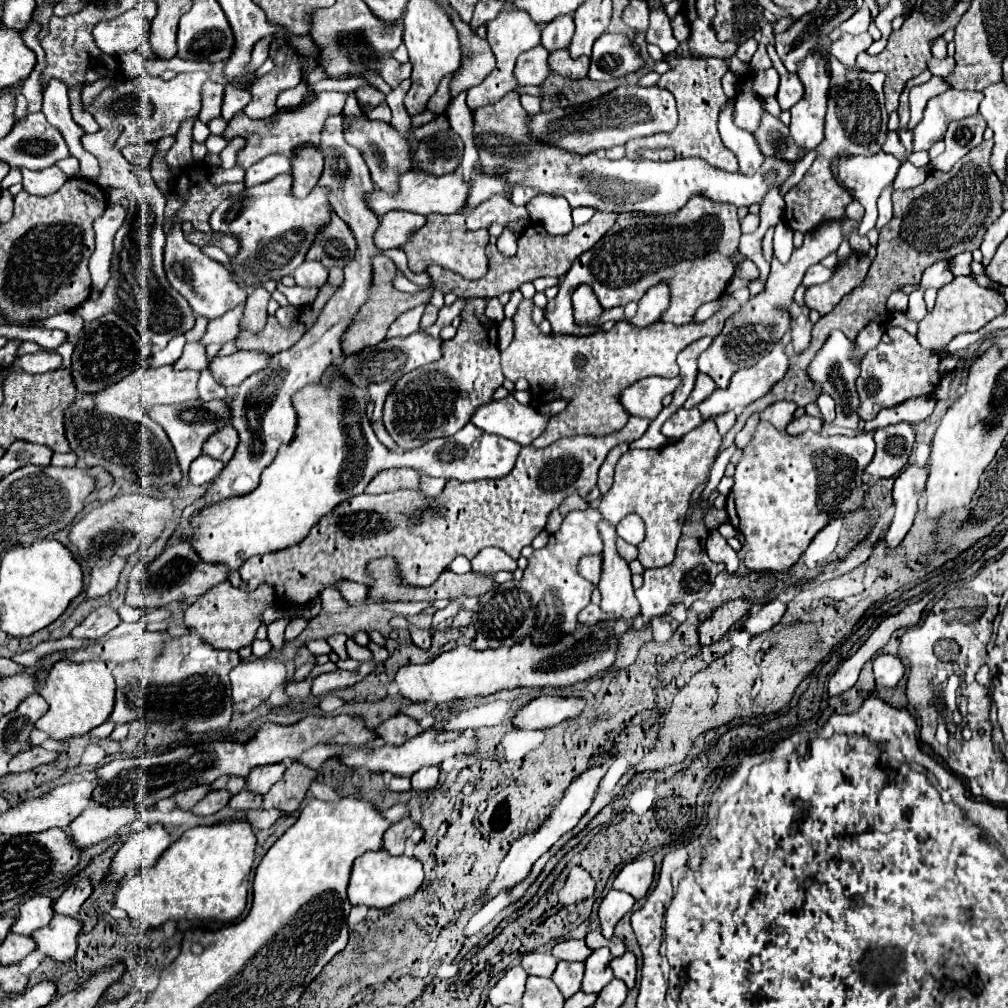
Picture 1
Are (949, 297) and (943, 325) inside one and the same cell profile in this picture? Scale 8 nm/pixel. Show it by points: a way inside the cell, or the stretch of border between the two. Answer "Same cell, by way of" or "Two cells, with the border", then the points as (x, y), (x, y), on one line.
Same cell, by way of (958, 313)

